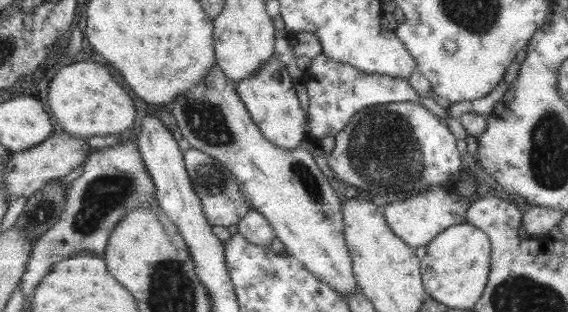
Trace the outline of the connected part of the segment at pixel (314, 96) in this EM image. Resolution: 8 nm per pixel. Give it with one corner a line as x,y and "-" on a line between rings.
329,56
325,59
317,59
317,63
310,70
311,81
307,86
310,97
309,135
320,140
329,135
336,136
351,123
357,113
369,106
391,102
421,101
420,93
407,79
380,74
371,75

